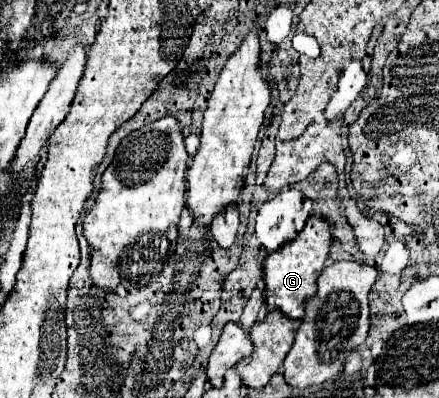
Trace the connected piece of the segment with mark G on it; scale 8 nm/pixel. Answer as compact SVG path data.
M309 217L303 231L291 241L285 243L279 251L271 253L263 263L265 273L265 305L267 311L281 311L289 319L301 319L305 301L311 299L317 291L317 277L325 267L331 245L331 227L325 219Z

